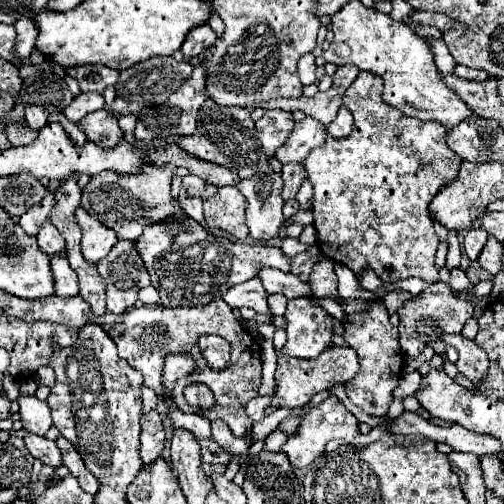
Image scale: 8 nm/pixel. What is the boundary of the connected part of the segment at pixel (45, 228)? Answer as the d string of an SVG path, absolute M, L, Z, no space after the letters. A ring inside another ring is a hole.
M45 222L39 228L37 242L39 242L41 250L47 254L65 254L65 240L61 238L59 230L51 222Z

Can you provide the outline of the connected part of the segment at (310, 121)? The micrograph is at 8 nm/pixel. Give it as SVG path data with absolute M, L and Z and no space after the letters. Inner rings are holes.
M305 116L303 120L295 122L289 138L285 140L285 144L281 148L277 148L275 156L283 164L303 162L313 148L323 144L325 136L327 136L327 126L323 122L317 122L315 118Z

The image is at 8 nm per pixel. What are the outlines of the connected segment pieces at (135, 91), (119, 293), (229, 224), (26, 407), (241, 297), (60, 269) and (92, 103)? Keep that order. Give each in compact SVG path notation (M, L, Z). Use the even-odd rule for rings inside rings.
M155 56L155 58L149 58L147 62L139 62L121 72L121 76L115 84L117 98L113 104L109 104L105 108L115 114L129 114L129 112L139 114L139 110L143 110L143 108L163 104L165 98L169 98L169 94L179 90L179 86L183 84L183 80L187 80L191 76L191 72L193 72L193 66L189 62L177 62L171 56Z
M119 240L113 250L97 262L97 272L107 288L107 310L113 314L123 314L131 308L139 290L149 286L149 274L133 240Z
M223 186L205 200L205 222L209 230L221 230L237 240L247 238L245 198L235 186Z
M19 396L17 400L19 400L19 414L23 420L23 428L33 434L45 436L47 430L53 426L47 402L37 400L35 396Z
M257 276L251 278L249 282L237 284L237 286L233 286L231 290L227 290L225 296L223 296L223 300L225 300L231 308L247 306L247 308L253 308L257 314L273 316L271 310L269 310L269 304L267 304L267 292L265 292L265 288L261 286L261 280L259 280Z
M51 256L51 272L53 272L53 286L59 296L77 296L77 274L69 266L65 256Z
M81 92L79 96L73 98L73 102L65 108L65 116L71 122L79 122L81 118L85 118L89 112L101 110L103 108L103 96L95 94L95 92Z

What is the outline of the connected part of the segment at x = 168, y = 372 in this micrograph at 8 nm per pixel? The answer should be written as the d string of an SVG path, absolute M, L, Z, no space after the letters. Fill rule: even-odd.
M169 354L169 358L165 358L165 368L163 368L163 384L171 390L173 382L181 376L187 376L193 372L193 360L185 354Z

